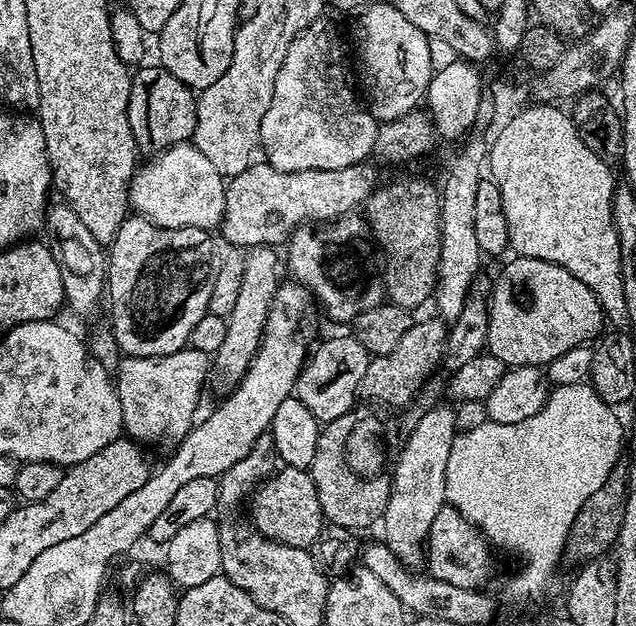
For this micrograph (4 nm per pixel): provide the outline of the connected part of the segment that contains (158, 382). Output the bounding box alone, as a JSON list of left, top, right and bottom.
[114,348,209,444]

